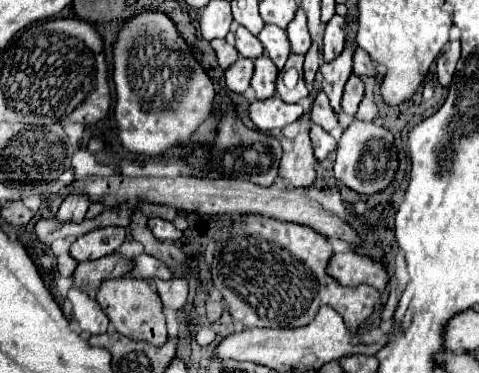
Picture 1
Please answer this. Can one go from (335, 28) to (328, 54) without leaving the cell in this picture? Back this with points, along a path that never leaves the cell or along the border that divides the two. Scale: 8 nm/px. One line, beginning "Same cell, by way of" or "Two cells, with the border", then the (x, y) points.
Same cell, by way of (328, 49)

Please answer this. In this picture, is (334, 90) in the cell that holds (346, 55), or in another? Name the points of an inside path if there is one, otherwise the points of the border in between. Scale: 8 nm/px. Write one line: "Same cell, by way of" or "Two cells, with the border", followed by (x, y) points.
Same cell, by way of (341, 81)

